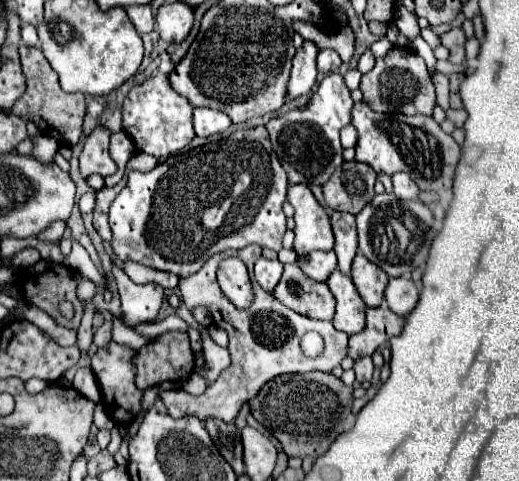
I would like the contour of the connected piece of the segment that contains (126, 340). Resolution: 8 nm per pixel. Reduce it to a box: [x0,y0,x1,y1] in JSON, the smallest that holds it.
[112,313,150,351]

